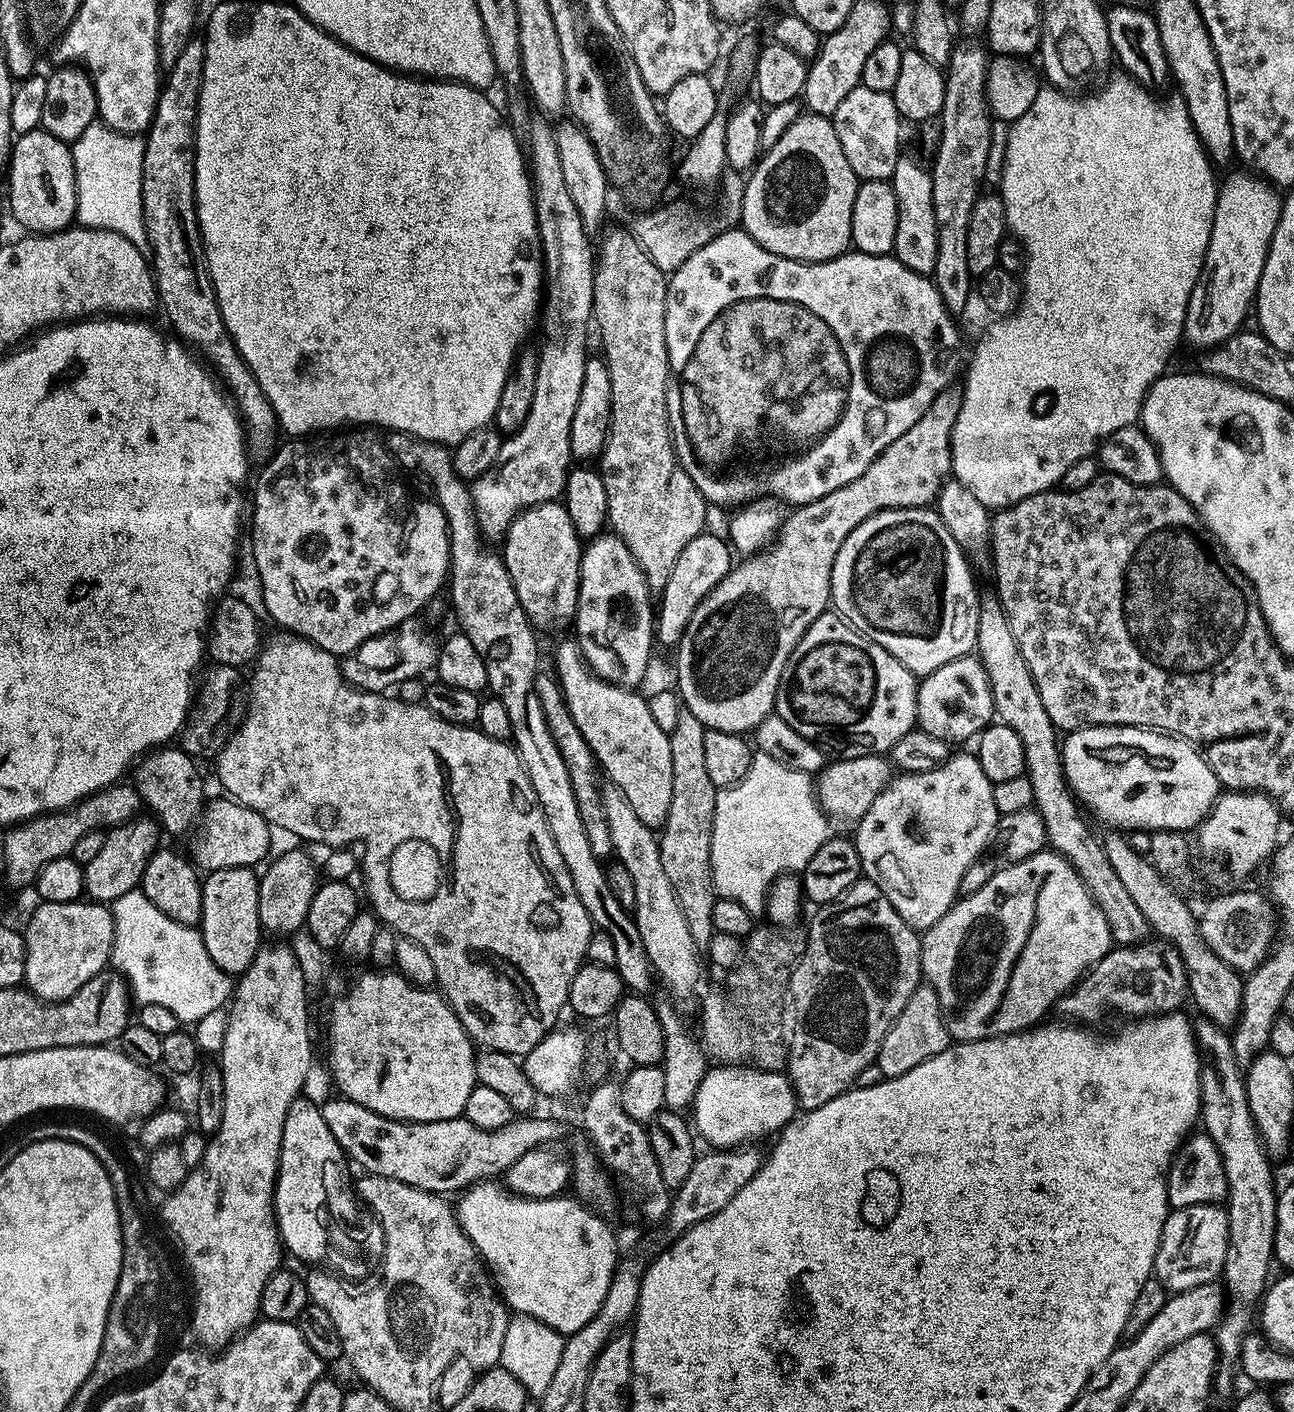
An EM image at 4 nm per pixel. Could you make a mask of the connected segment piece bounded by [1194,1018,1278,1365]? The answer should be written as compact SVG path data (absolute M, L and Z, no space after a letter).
M1208 1018L1203 1019L1194 1024L1196 1046L1200 1054L1202 1118L1208 1127L1205 1128L1207 1135L1220 1147L1228 1179L1228 1249L1222 1280L1230 1303L1215 1329L1214 1339L1219 1363L1235 1365L1240 1358L1244 1337L1250 1331L1248 1323L1251 1320L1253 1323L1254 1309L1269 1283L1268 1267L1274 1264L1278 1192L1275 1187L1272 1189L1272 1168L1268 1165L1270 1157L1264 1150L1261 1129L1250 1110L1246 1072L1241 1060L1235 1056L1233 1037L1221 1025L1213 1024Z

